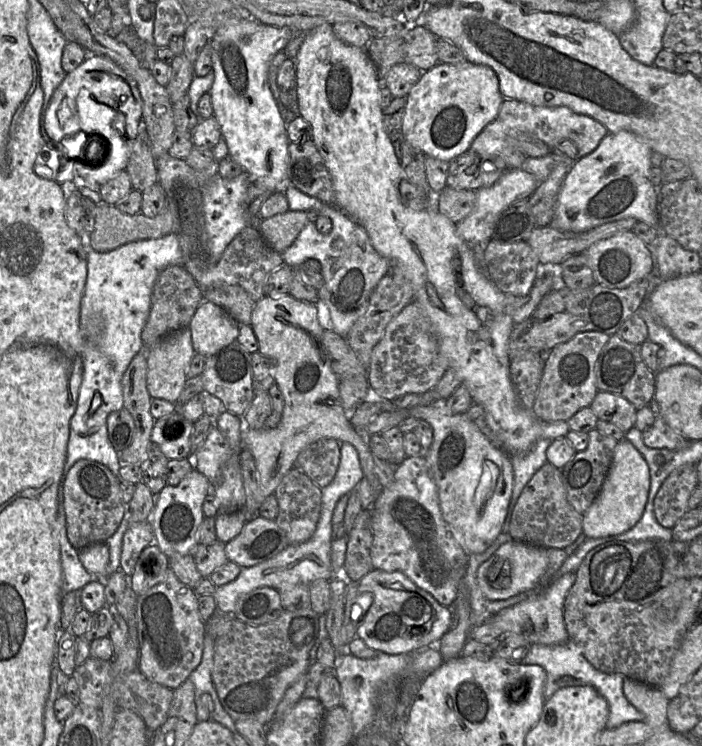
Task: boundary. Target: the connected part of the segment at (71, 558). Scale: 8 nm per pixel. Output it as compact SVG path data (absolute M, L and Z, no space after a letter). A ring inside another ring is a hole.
M66 529L59 531L60 559L62 568L63 593L82 590L94 578L88 573L79 560L79 551L69 542Z

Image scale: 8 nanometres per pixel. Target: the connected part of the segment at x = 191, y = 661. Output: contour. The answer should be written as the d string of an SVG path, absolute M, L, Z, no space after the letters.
M170 568L163 582L137 598L138 670L150 681L173 691L188 679L202 660L206 625L200 617L197 598Z

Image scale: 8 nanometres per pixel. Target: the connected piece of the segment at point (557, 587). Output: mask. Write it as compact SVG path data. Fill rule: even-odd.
M573 572L564 574L560 578L555 578L537 597L502 609L485 623L491 623L500 629L503 634L517 634L531 645L556 645L565 643L570 637L564 621L564 603L575 581L576 573Z

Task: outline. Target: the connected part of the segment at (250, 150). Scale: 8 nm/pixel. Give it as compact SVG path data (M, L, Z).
M253 18L229 20L211 32L214 81L209 93L211 95L213 117L217 120L221 137L225 139L227 144L228 155L251 178L263 183L274 192L284 194L285 190L291 185L287 175L288 145L290 141L286 131L286 120L283 120L270 90L268 68L271 58L277 52L283 51L294 36L295 32L289 27L266 25Z

